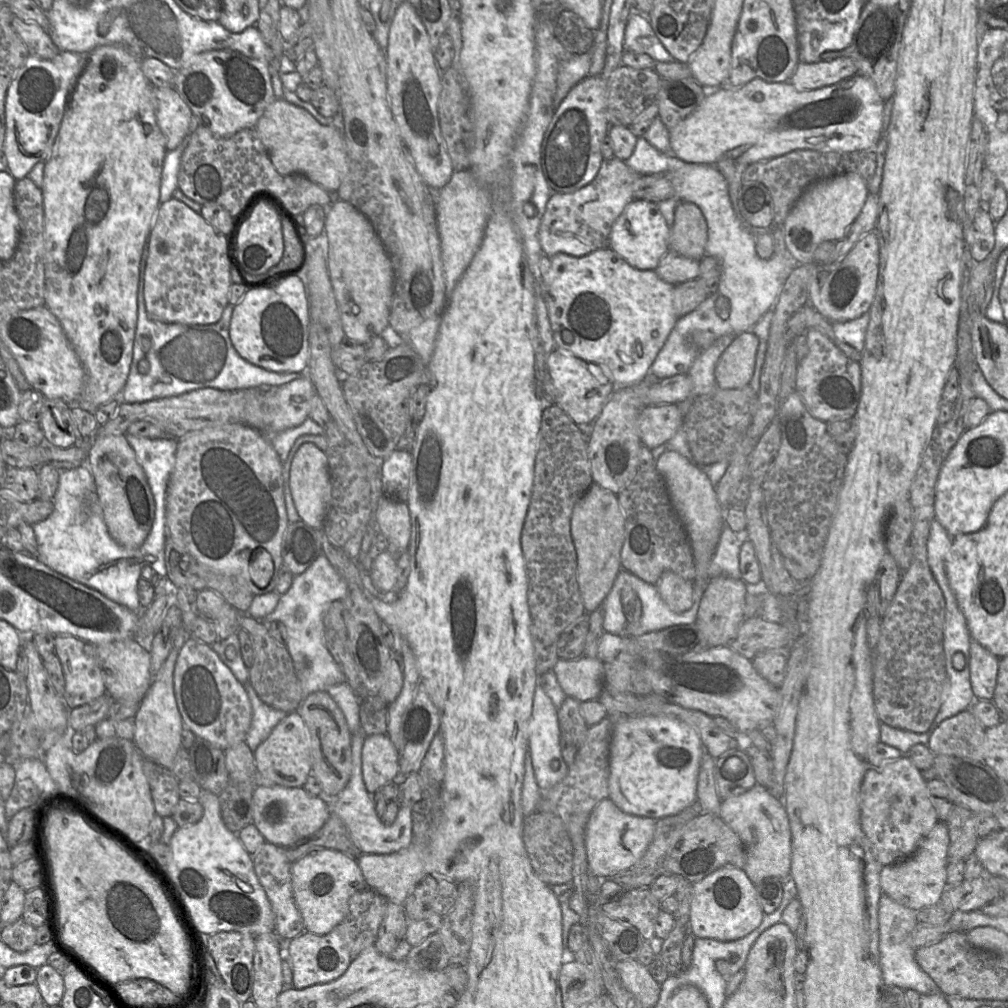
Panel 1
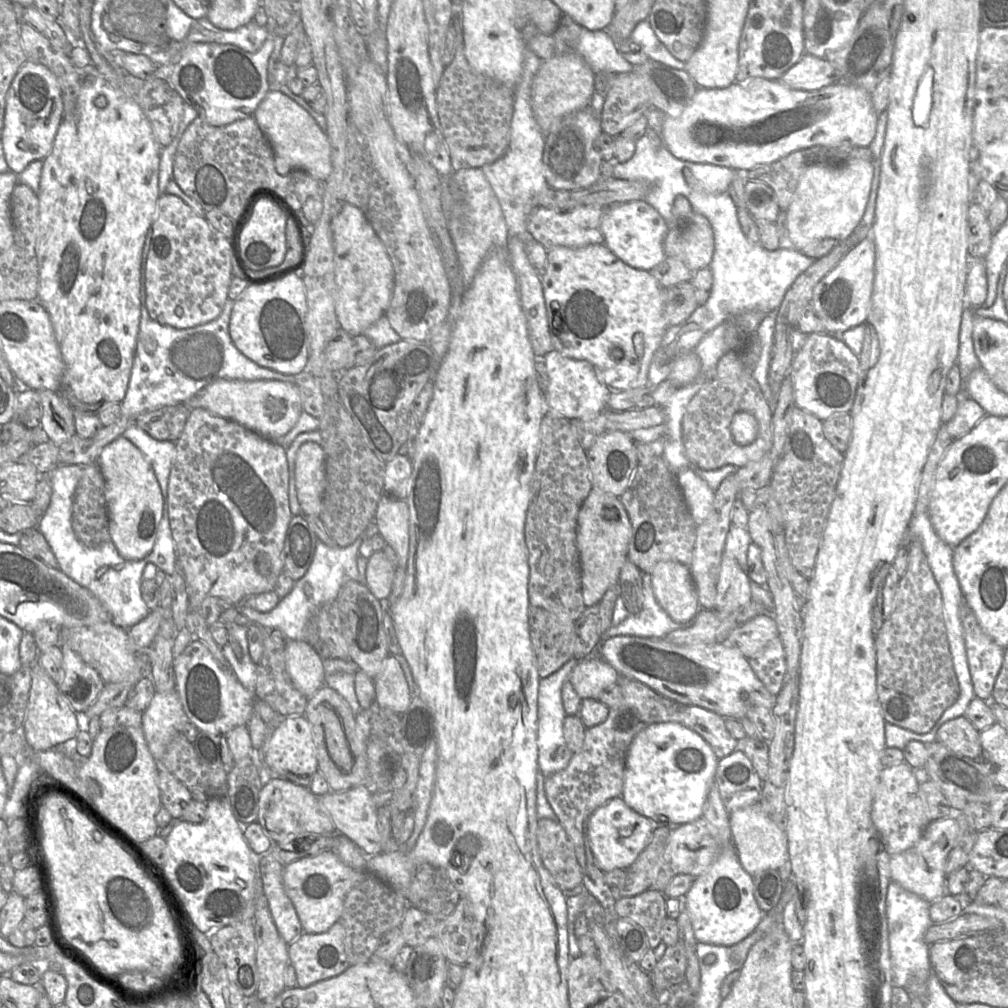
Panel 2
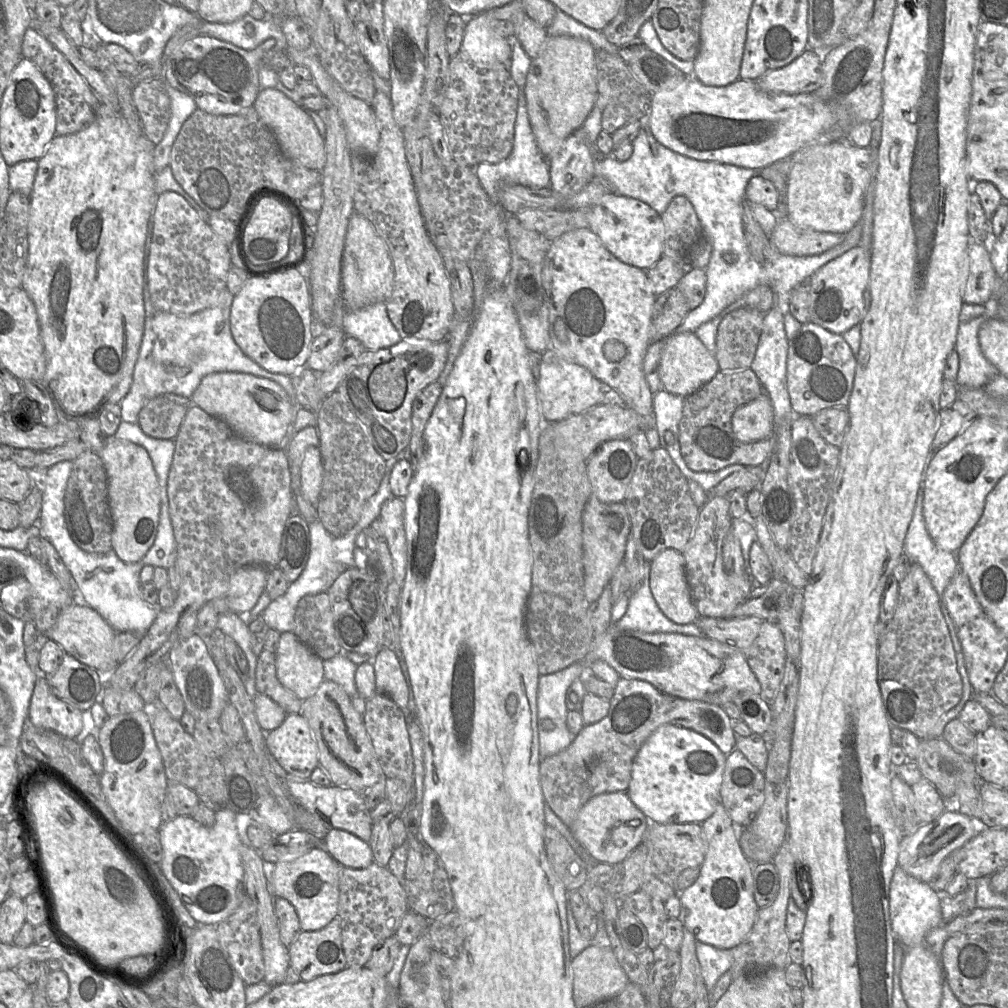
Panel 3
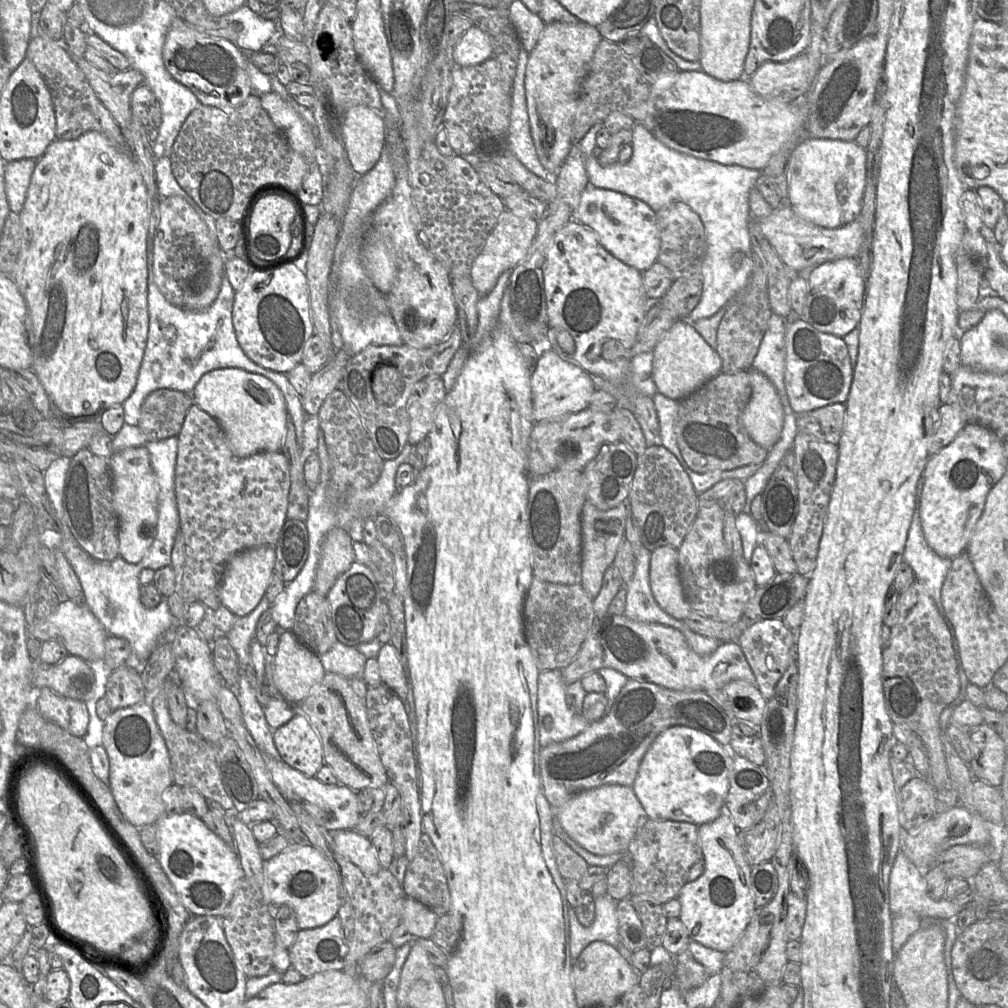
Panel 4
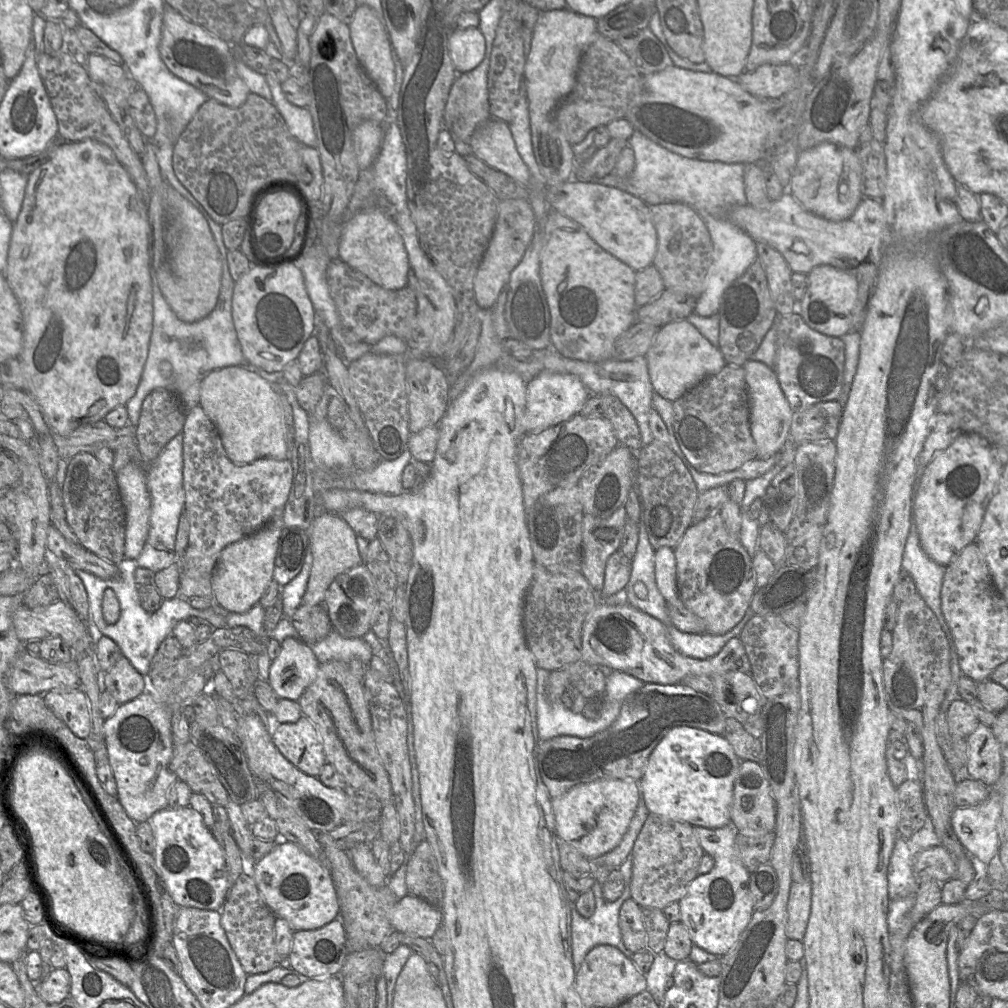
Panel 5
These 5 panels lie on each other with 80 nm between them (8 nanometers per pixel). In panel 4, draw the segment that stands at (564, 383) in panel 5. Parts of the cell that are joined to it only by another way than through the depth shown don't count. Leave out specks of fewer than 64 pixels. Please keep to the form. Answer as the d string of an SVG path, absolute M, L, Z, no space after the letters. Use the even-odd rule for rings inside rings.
M540 347L540 356L530 372L532 392L532 418L534 424L547 420L557 420L569 414L586 409L596 387L589 373L581 367L561 359L549 347Z

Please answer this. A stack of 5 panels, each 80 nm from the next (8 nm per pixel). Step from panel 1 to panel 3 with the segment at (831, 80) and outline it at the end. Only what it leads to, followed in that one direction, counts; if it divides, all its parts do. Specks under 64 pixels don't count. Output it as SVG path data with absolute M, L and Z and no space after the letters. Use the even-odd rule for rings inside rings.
M806 49L784 67L768 70L757 80L765 92L786 94L813 93L822 83L821 58L812 49Z

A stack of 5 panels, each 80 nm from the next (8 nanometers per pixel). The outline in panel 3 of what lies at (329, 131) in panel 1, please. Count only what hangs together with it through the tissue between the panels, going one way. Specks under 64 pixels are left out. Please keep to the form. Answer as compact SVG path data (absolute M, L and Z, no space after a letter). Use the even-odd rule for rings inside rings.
M276 88L260 89L253 106L262 122L274 133L286 157L309 169L322 172L326 163L324 138L302 107Z

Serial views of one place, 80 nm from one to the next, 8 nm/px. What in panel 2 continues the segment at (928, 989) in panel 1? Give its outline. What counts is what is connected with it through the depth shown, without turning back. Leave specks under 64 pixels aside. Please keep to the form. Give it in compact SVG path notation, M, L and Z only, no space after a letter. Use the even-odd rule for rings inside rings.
M891 881L886 896L886 916L889 929L889 946L894 975L894 986L906 988L911 979L928 981L932 966L929 945L924 940L926 930L933 925L929 914L930 902Z

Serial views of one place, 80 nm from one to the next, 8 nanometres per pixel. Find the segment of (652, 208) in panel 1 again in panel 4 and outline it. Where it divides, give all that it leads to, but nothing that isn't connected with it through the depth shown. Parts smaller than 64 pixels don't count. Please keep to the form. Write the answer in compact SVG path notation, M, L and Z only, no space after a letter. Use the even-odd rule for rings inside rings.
M589 186L580 195L573 211L573 220L592 229L601 245L614 257L640 272L657 261L660 251L660 232L657 215L642 200L626 194Z

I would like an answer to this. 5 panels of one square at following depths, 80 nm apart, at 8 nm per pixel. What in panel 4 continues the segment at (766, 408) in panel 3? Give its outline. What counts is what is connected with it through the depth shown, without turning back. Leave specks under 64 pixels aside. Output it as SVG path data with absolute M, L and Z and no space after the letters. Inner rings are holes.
M753 368L748 371L752 393L741 423L756 444L769 450L781 435L783 407L771 381Z

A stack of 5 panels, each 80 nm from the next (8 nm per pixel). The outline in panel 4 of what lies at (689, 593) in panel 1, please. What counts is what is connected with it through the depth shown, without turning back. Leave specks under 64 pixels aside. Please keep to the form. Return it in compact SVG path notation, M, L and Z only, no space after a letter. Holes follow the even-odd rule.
M662 546L652 552L650 587L656 602L670 616L684 620L691 612L679 576L676 548Z

